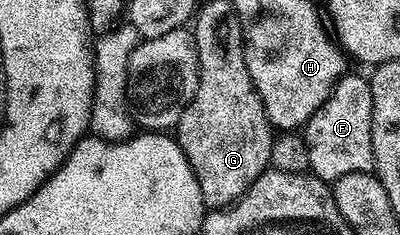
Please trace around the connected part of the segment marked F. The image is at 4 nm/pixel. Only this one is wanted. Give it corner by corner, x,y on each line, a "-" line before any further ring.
344,74
335,84
327,101
309,118
301,135
309,150
309,172
318,180
334,182
345,174
374,172
373,142
373,94
366,75

